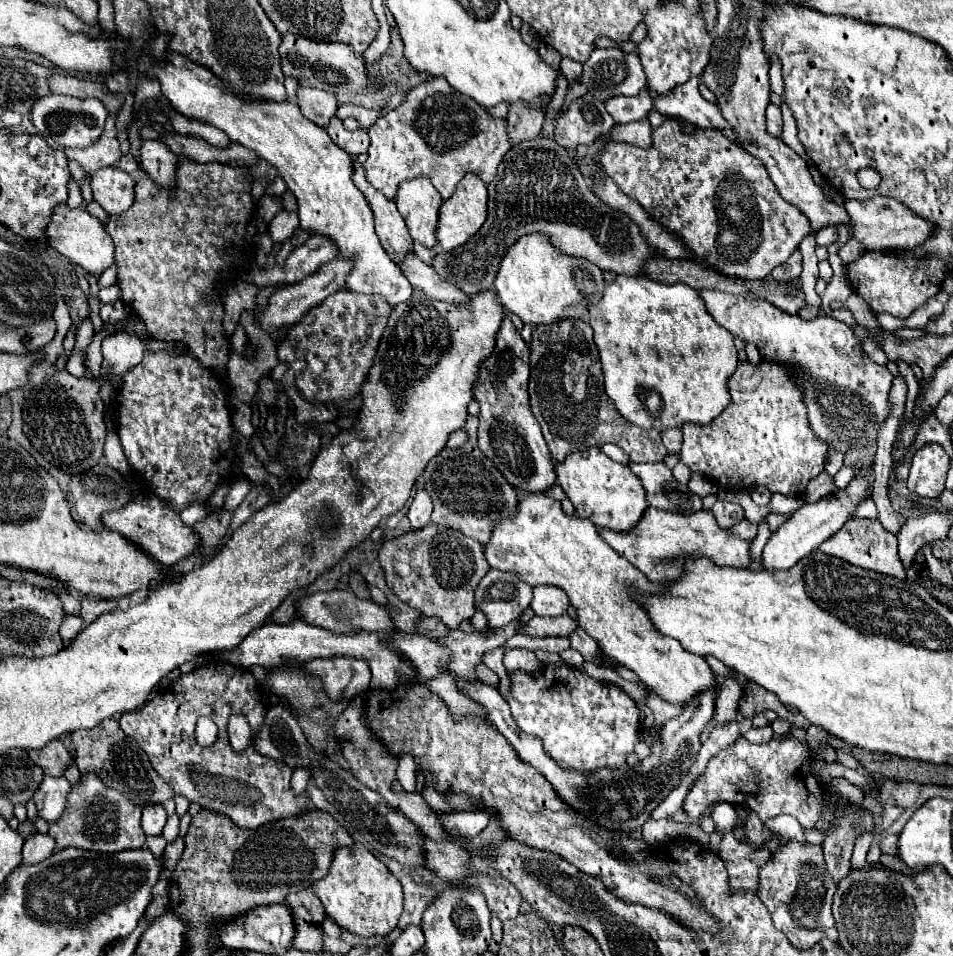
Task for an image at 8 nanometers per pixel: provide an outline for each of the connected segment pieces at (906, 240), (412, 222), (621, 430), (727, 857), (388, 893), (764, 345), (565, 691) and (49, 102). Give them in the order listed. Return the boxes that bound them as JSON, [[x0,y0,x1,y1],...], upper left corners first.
[[845,196,933,250],[395,176,443,248],[529,320,667,464],[719,834,769,890],[311,842,403,938],[701,290,893,452],[507,666,641,770],[31,94,109,148]]

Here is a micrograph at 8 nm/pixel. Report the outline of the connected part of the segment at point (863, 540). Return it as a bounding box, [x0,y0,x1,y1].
[817,518,905,578]

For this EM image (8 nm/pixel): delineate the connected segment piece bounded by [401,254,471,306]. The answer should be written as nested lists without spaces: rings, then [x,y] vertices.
[[[415,254],[409,256],[409,260],[401,262],[403,274],[407,276],[407,280],[413,284],[413,288],[423,290],[431,300],[441,300],[441,302],[449,302],[449,304],[469,304],[471,298],[461,292],[459,288],[453,288],[453,284],[441,280],[441,276],[433,270],[433,266],[421,262]]]

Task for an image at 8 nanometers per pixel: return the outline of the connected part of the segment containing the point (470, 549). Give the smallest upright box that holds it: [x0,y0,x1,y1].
[379,524,489,628]

